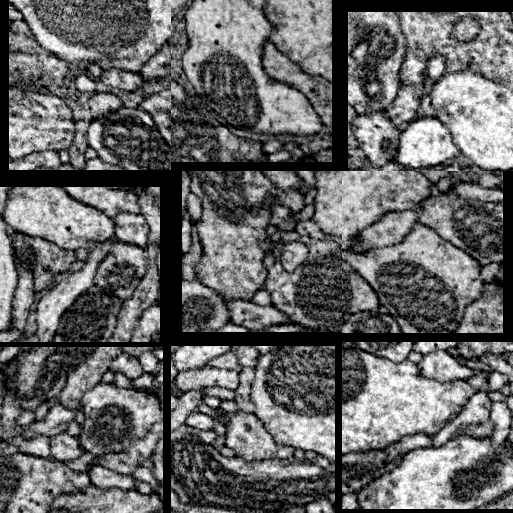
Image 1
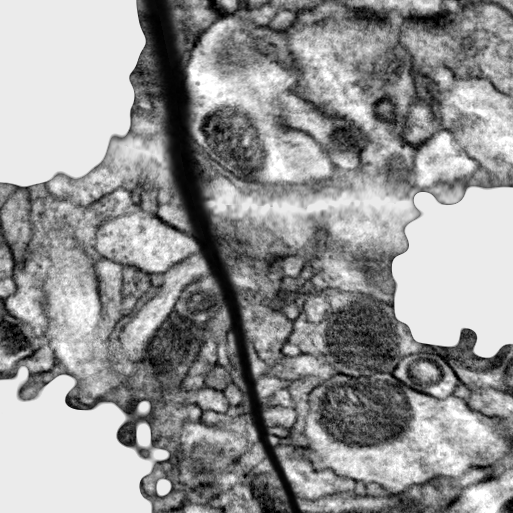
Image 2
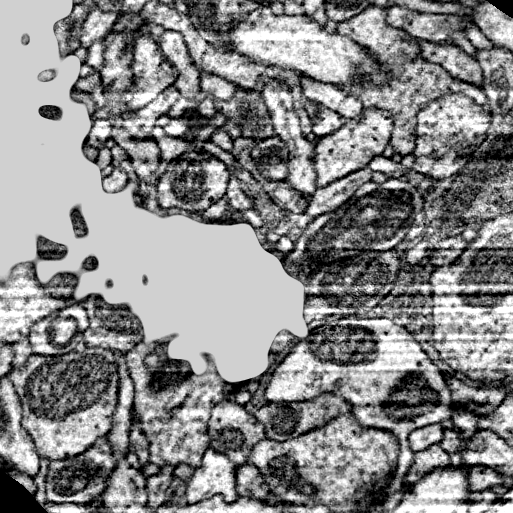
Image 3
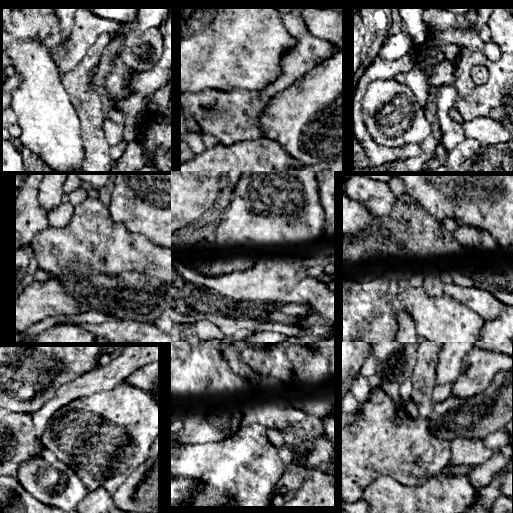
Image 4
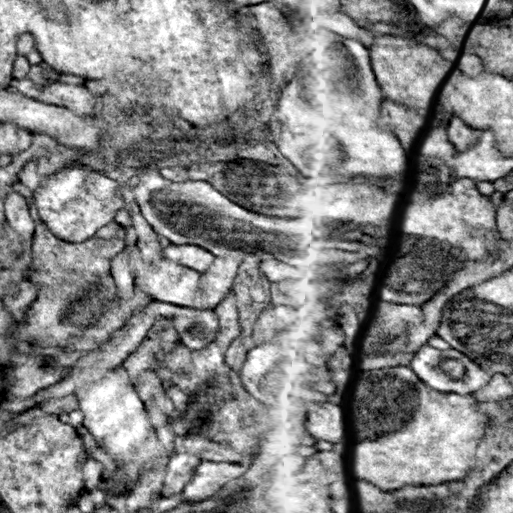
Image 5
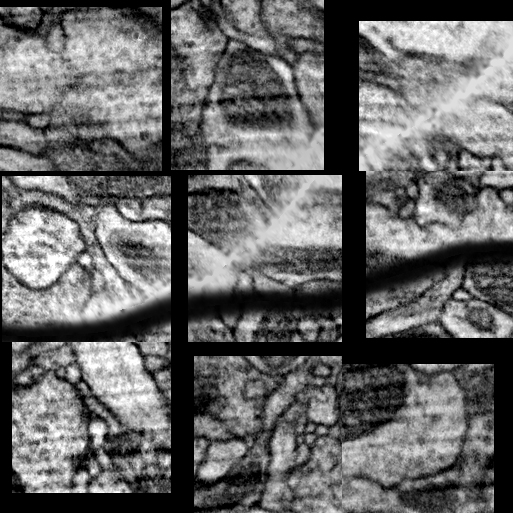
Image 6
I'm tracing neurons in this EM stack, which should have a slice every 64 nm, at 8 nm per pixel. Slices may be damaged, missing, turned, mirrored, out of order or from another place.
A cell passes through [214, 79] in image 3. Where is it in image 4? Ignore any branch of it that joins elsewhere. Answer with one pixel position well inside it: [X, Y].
[113, 134]

